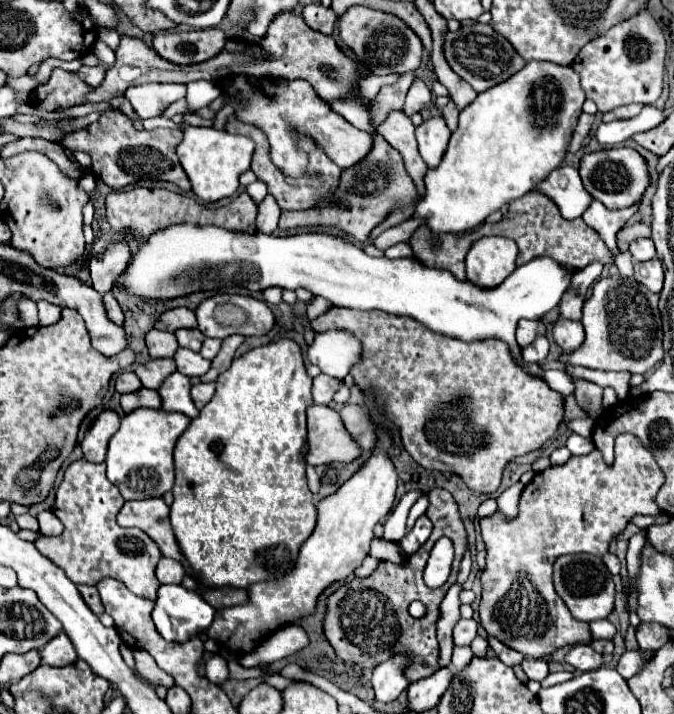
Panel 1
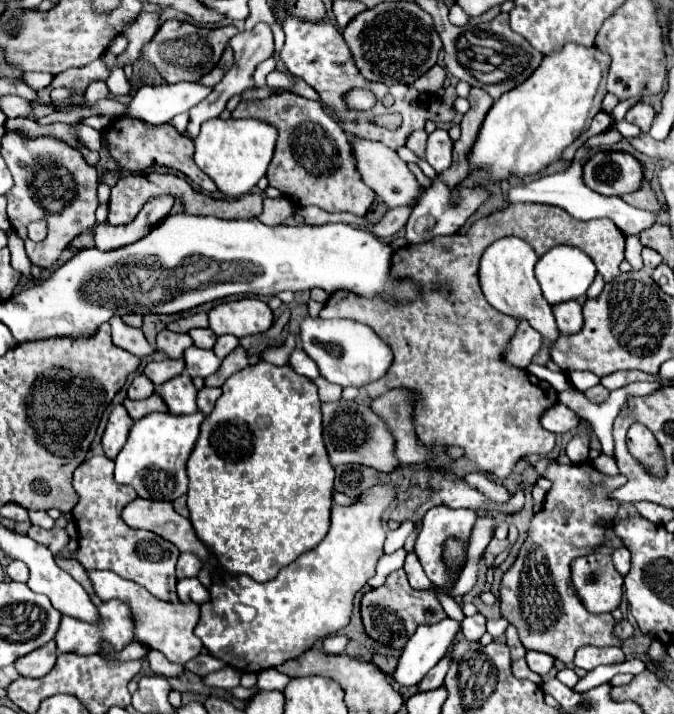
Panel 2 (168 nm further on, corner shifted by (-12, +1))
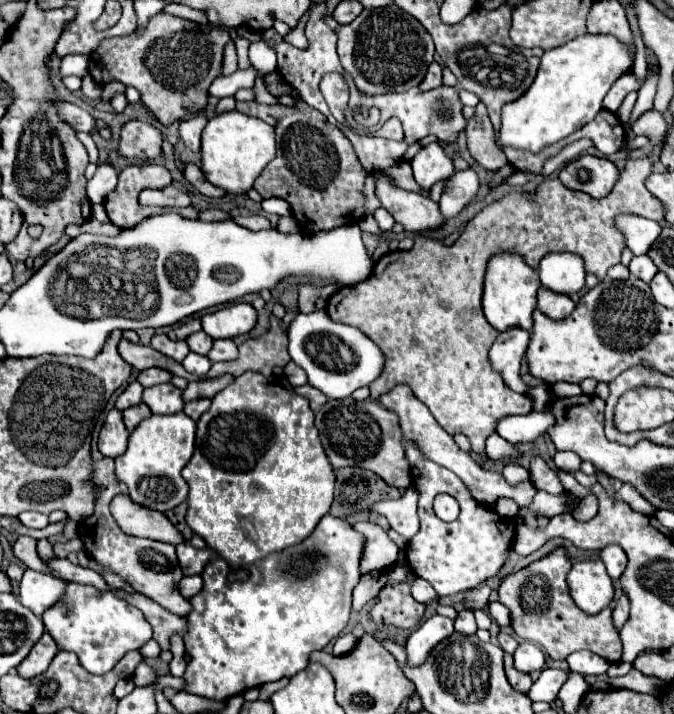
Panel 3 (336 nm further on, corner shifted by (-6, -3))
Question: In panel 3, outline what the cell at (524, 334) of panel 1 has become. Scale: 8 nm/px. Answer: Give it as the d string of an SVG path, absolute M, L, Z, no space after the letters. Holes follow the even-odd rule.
M510 328L506 332L500 332L494 346L492 346L492 356L490 364L494 370L502 374L506 384L520 394L528 392L528 386L520 378L520 362L526 354L530 342L530 332L522 328Z

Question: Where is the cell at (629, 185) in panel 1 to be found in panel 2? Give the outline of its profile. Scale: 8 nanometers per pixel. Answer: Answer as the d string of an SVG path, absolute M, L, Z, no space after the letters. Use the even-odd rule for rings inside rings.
M596 152L584 164L584 182L602 196L632 194L644 184L644 166L628 152Z

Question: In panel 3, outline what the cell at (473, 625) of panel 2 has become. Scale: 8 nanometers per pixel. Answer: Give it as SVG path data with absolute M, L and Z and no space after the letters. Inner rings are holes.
M460 610L458 616L456 616L456 620L454 620L454 630L470 636L470 634L476 632L476 628L478 628L478 626L476 626L474 614L472 614L470 610Z

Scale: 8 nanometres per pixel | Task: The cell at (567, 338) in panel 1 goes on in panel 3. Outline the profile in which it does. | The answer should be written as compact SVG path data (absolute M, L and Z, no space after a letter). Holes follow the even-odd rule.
M544 286L538 290L538 308L540 308L546 316L550 316L550 318L554 318L554 320L560 320L560 318L570 316L572 310L574 310L574 306L576 306L576 304L574 304L566 294L552 292L552 290L544 288Z

